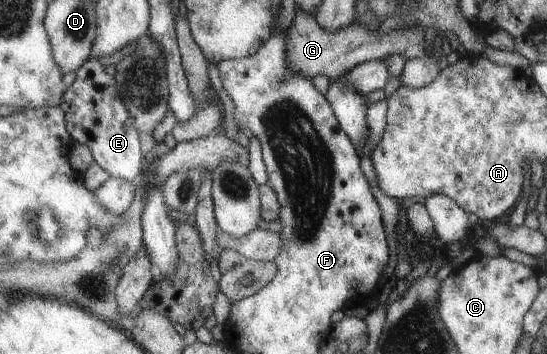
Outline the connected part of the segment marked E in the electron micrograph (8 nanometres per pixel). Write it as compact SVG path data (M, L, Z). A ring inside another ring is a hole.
M87 60L81 68L75 71L73 84L66 88L61 100L61 107L66 110L67 129L77 142L88 145L94 155L94 160L111 176L121 177L126 180L136 181L144 169L144 153L139 146L138 129L134 124L132 115L119 97L118 87L114 75L110 75L99 60Z

